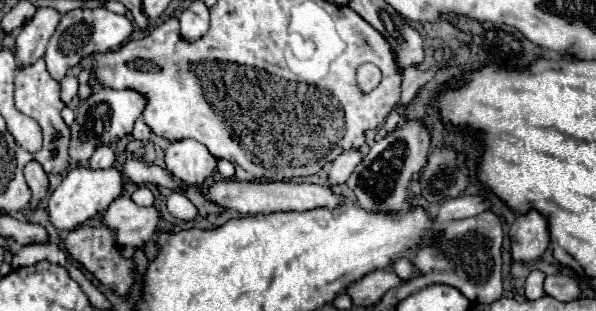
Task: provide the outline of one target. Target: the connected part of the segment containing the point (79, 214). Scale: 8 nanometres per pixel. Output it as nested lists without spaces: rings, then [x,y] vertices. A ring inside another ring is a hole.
[[[77,166],[73,168],[67,178],[57,186],[57,190],[51,194],[49,198],[49,220],[55,228],[59,230],[71,230],[83,222],[87,222],[89,218],[101,214],[103,210],[107,210],[107,206],[117,200],[123,194],[125,186],[123,186],[123,174],[117,168],[109,168],[109,170],[91,170],[91,168],[83,168]]]

